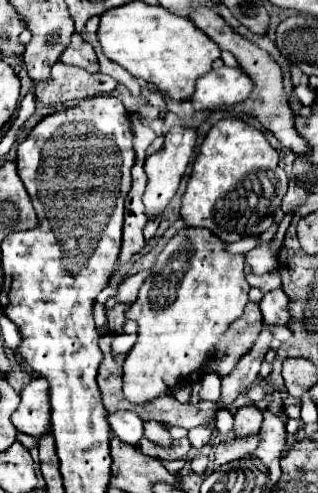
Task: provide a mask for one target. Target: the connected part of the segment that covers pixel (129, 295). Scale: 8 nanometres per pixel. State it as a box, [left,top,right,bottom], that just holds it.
[104,270,150,313]

